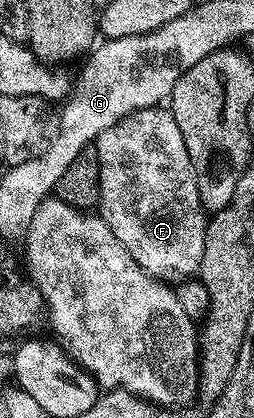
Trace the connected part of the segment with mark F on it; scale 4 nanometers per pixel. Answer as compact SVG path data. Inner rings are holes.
M149 111L135 112L132 118L120 121L105 134L106 149L103 147L98 154L102 183L100 215L112 234L120 238L128 254L132 254L132 258L148 275L163 282L182 282L199 275L204 258L208 213L200 202L200 190L196 186L192 158L188 158L180 126L176 126L173 116L166 114L163 115L162 124L156 125L153 132L149 124L150 116ZM146 148L154 151L154 160L150 160Z

